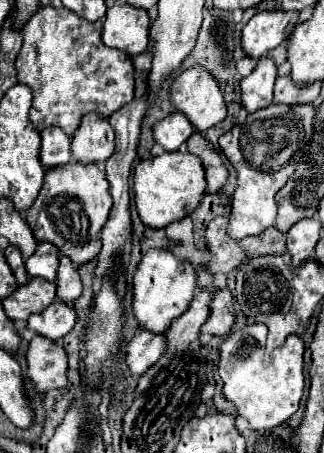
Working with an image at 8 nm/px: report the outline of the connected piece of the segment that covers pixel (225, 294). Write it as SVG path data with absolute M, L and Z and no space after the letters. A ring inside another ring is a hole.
M222 288L212 300L212 314L210 320L204 324L202 332L212 336L226 336L234 330L234 324L236 324L236 314L234 314L232 292L228 288Z

